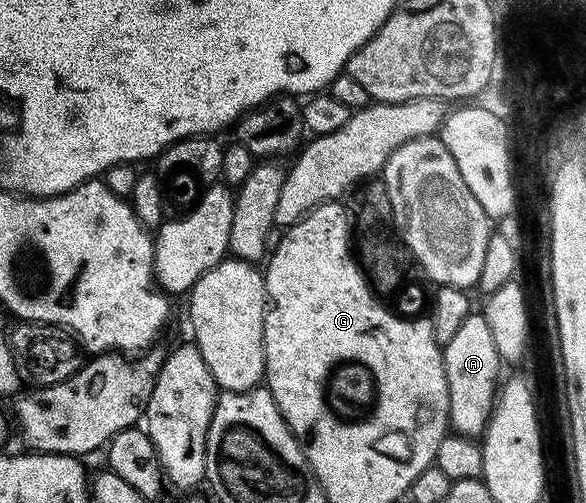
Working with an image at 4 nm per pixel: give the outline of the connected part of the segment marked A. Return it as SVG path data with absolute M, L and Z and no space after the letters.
M482 313L468 314L465 324L457 328L457 334L453 336L453 340L446 342L442 351L443 372L449 398L447 417L450 429L464 438L478 439L486 431L487 421L495 408L497 387L501 382L501 359Z

